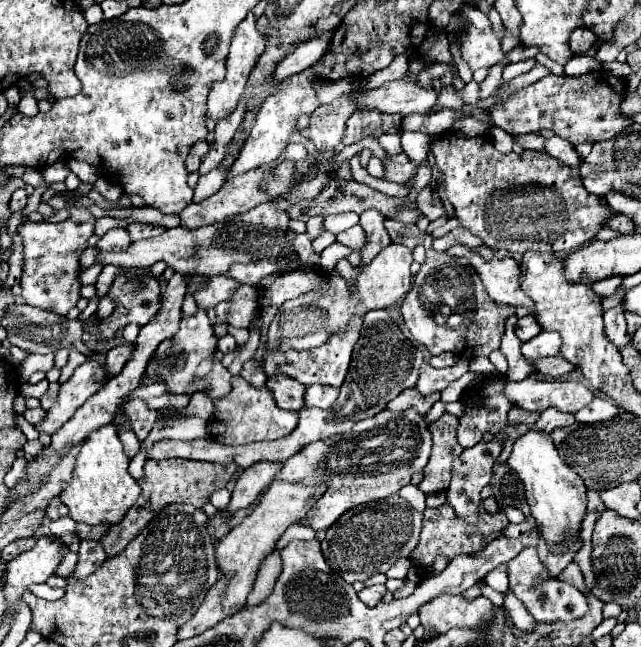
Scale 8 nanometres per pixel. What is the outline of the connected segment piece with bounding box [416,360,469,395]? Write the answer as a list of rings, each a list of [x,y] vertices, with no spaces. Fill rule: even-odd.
[[[459,360],[454,367],[448,367],[448,369],[434,369],[430,363],[424,363],[420,367],[420,377],[418,377],[416,389],[423,395],[442,392],[442,389],[446,389],[452,381],[462,377],[468,370],[469,362],[467,360]]]

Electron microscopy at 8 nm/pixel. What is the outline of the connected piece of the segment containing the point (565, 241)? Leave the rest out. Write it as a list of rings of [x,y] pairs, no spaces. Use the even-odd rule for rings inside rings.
[[[456,135],[436,139],[432,143],[432,151],[436,157],[436,165],[446,175],[448,201],[452,203],[456,217],[460,219],[460,227],[466,227],[474,235],[482,237],[484,243],[492,249],[504,249],[510,253],[572,253],[588,245],[604,227],[604,223],[608,223],[614,215],[614,211],[602,197],[592,195],[584,189],[582,181],[574,177],[572,169],[566,163],[560,163],[546,151],[504,155],[490,143],[488,137],[462,139]]]

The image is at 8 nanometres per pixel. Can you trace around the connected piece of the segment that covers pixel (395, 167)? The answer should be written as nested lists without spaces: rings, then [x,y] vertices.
[[[406,153],[398,155],[388,155],[382,159],[384,163],[384,179],[386,181],[396,181],[396,183],[406,183],[416,175],[416,165],[408,159]]]

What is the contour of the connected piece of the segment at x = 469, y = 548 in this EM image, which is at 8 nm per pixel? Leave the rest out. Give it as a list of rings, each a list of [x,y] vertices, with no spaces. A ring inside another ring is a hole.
[[[448,503],[436,507],[436,509],[426,509],[424,511],[424,527],[422,527],[420,543],[410,555],[410,559],[412,559],[414,567],[418,569],[418,573],[422,575],[422,579],[432,577],[432,565],[434,565],[438,555],[444,555],[446,559],[452,559],[456,555],[474,555],[474,553],[482,551],[490,541],[500,539],[502,531],[510,525],[510,521],[502,513],[502,509],[498,509],[498,513],[492,515],[484,507],[480,507],[478,513],[480,513],[478,521],[474,525],[470,525],[470,523],[462,521]]]

